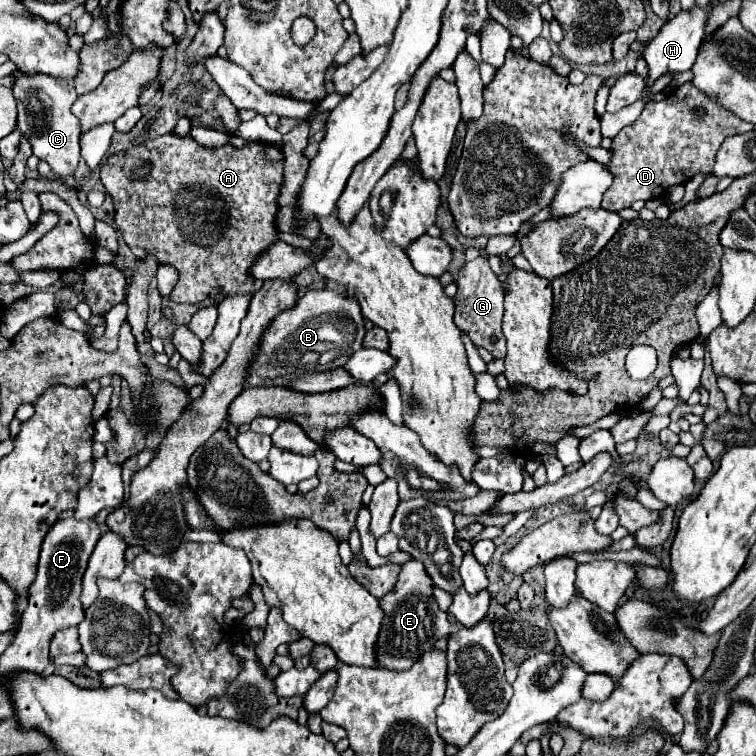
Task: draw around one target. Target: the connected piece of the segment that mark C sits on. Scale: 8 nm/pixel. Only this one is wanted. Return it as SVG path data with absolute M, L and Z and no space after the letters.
M13 72L11 74L15 84L13 84L13 96L17 100L17 130L27 136L33 154L39 160L45 160L51 170L63 180L65 176L73 174L79 164L79 120L71 114L71 106L77 98L75 88L71 86L73 80L63 80L63 78L53 78L47 74L21 74Z

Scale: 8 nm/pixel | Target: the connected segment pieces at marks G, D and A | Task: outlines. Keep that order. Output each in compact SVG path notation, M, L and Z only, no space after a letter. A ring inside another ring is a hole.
M475 258L473 262L467 262L459 272L459 288L455 294L455 324L461 332L465 332L471 342L479 348L489 350L495 358L505 358L505 336L501 330L501 318L503 318L503 298L505 290L499 284L497 276L489 268L489 262L485 258Z
M685 82L683 86L675 88L661 102L655 102L655 100L647 102L643 112L639 114L639 118L635 122L631 122L629 126L625 126L613 138L613 144L609 148L611 160L605 164L607 170L611 170L611 174L613 174L613 184L603 194L601 208L611 210L611 212L619 212L623 208L629 208L635 200L659 198L671 186L685 184L695 174L711 174L713 166L715 166L715 154L717 154L719 146L723 144L723 140L727 136L749 132L749 130L753 130L753 124L743 122L741 118L731 114L731 110L727 110L725 106L719 106L713 98L707 98L703 92L699 92L693 86L693 82Z
M165 134L111 154L107 162L101 164L101 182L113 198L117 210L115 222L133 254L139 260L151 254L157 264L169 264L179 272L179 280L169 294L173 302L199 304L215 288L221 288L223 294L253 294L263 284L251 278L249 268L259 254L279 240L275 228L277 196L283 182L283 152L279 148L263 142L249 142L243 150L237 150L231 144L209 150L197 144L191 134L183 138ZM141 166L149 166L149 174L145 178L133 178L133 172Z

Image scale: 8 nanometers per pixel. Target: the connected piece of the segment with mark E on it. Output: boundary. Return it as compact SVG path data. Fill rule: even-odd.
M409 560L401 564L399 580L389 594L381 598L381 610L385 612L381 634L377 640L377 660L381 668L389 670L407 670L417 658L431 650L433 644L451 632L447 614L439 610L433 598L433 582L419 560Z

